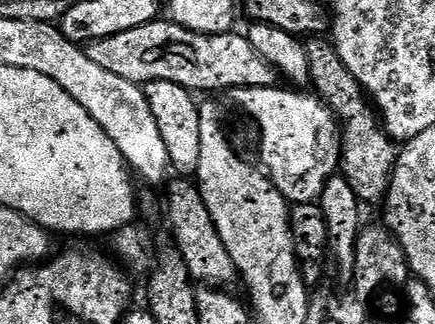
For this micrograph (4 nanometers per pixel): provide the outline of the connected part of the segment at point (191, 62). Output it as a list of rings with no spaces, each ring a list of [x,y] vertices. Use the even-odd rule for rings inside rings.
[[[159,17],[152,23],[94,40],[86,44],[85,50],[94,64],[140,85],[153,81],[173,81],[192,93],[228,93],[235,89],[276,86],[281,79],[279,74],[265,61],[265,57],[261,57],[261,53],[257,53],[257,49],[253,49],[246,34],[235,34],[202,35],[185,29],[180,23]]]

